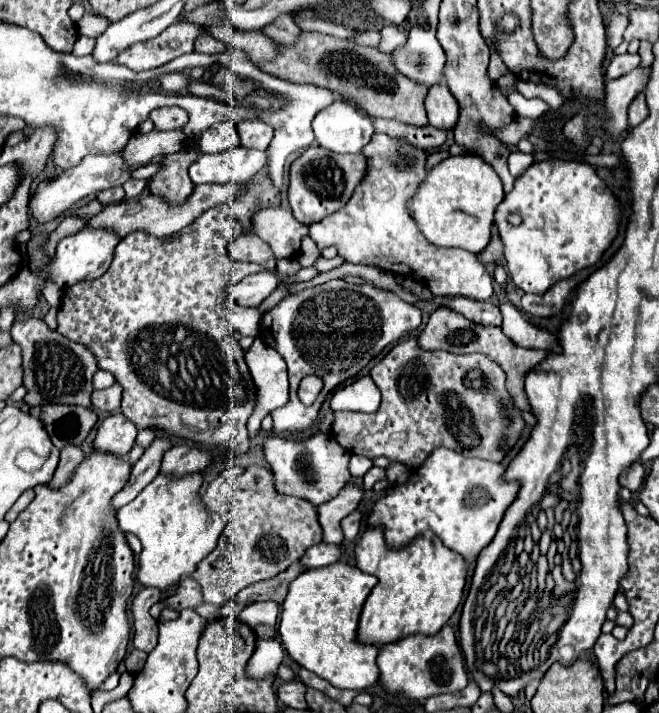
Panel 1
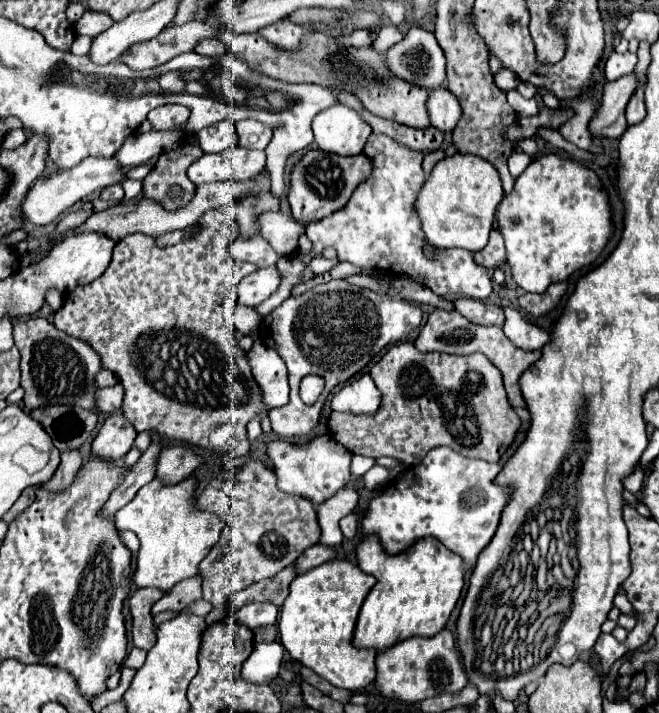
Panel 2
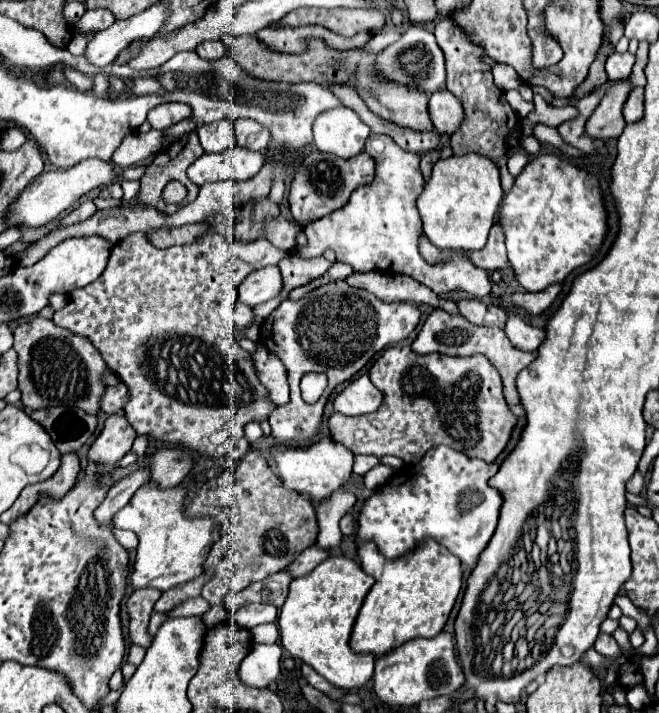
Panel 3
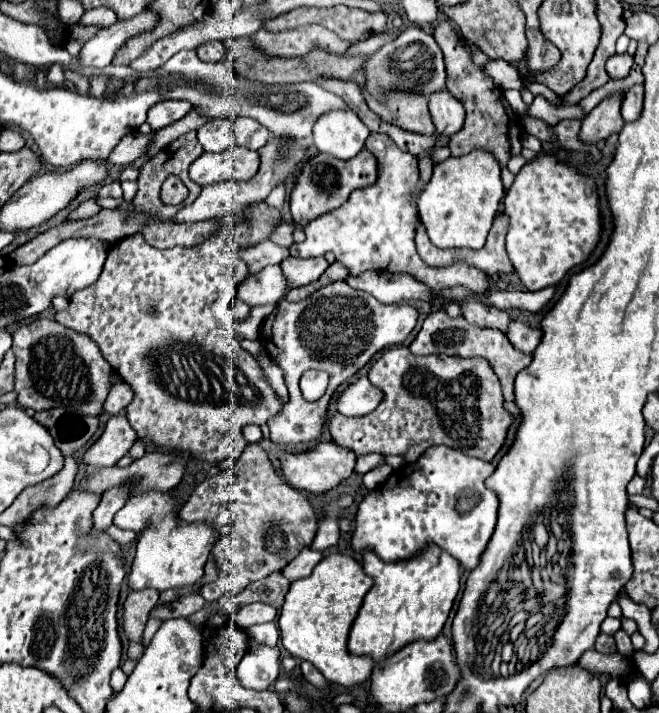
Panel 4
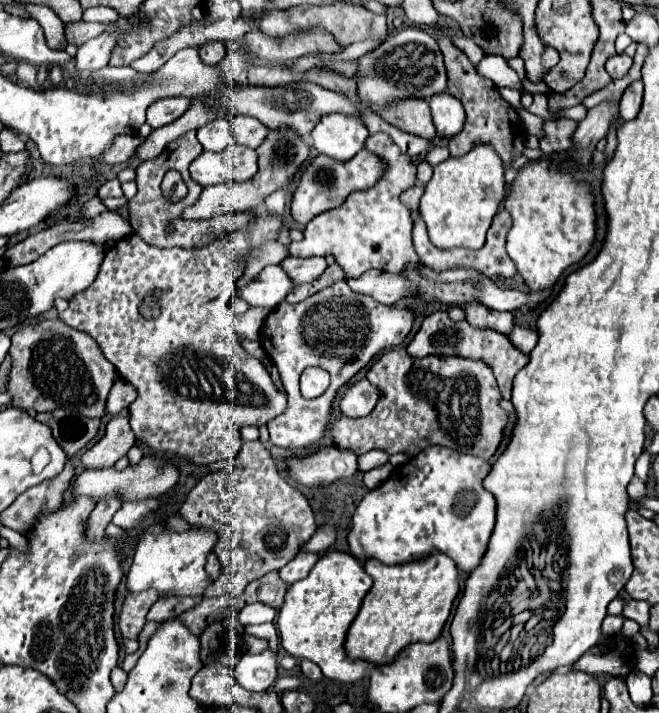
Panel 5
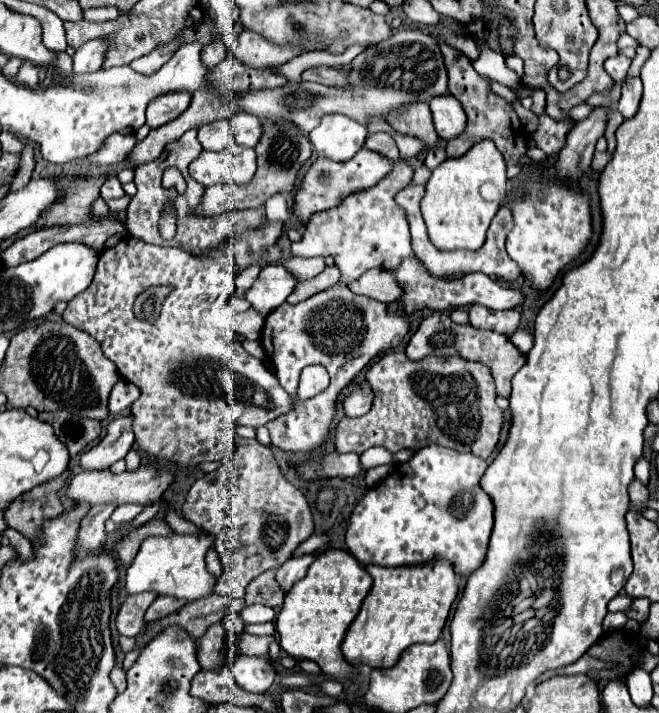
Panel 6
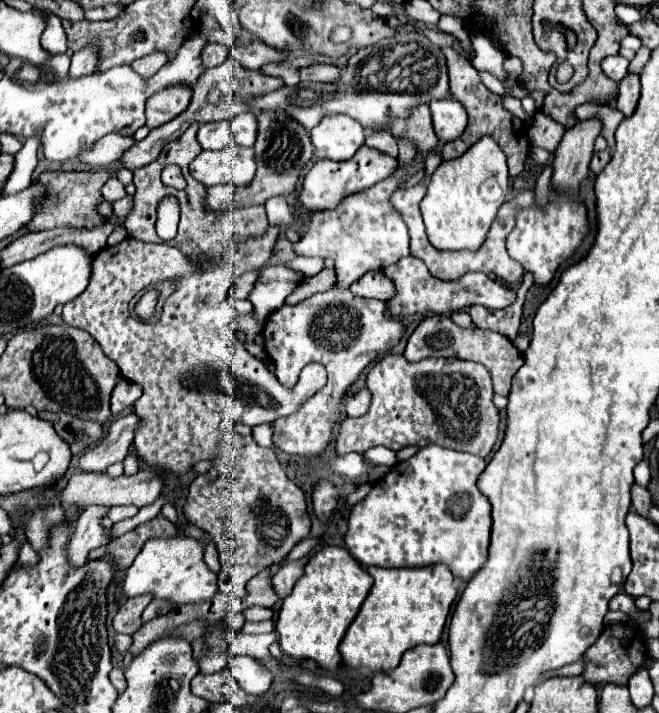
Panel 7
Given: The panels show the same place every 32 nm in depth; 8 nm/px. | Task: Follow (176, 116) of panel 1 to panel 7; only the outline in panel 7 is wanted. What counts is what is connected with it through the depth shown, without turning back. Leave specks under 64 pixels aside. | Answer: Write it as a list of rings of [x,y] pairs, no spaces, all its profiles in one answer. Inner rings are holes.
[[[188,84],[164,88],[156,96],[150,96],[146,104],[146,126],[152,130],[178,116],[182,110],[188,108],[190,96],[192,90],[188,88]]]

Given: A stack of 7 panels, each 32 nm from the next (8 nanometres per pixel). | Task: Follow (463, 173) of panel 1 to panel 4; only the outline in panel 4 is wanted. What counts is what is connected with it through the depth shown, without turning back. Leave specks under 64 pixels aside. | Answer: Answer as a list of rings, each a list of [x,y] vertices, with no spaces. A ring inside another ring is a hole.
[[[478,148],[460,158],[450,156],[434,166],[434,174],[418,198],[418,214],[434,246],[478,250],[486,242],[486,234],[498,214],[502,198],[500,164],[488,150]]]

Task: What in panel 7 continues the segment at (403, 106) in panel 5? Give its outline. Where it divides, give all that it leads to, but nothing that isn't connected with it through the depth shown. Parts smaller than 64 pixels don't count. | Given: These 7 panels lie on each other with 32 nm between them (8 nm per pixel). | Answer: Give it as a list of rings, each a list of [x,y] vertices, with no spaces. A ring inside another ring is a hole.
[[[428,106],[414,108],[414,112],[408,120],[392,120],[390,132],[396,138],[412,142],[416,146],[416,150],[422,154],[428,154],[430,150],[434,150],[438,146],[438,138],[432,130],[432,116],[430,116]]]

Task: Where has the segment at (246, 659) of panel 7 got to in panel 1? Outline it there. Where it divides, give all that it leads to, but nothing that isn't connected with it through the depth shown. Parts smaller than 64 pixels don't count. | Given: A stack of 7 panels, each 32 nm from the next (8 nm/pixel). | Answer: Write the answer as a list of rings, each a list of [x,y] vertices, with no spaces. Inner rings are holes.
[[[276,638],[258,640],[254,654],[246,664],[246,676],[252,680],[262,680],[270,674],[276,674],[278,666],[282,664],[282,658],[284,658],[284,648]]]

